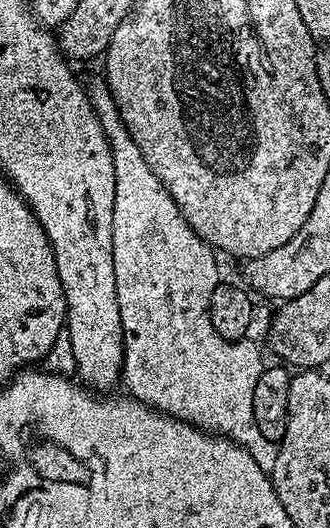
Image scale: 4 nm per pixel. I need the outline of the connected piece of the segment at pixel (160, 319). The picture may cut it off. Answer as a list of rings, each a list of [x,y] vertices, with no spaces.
[[[113,118],[112,121],[107,121],[104,124],[104,133],[110,146],[110,154],[114,158],[112,257],[114,258],[114,286],[116,287],[118,298],[118,314],[120,315],[122,338],[124,339],[123,387],[128,387],[127,395],[131,399],[141,400],[149,408],[155,408],[156,411],[163,412],[165,416],[172,416],[176,420],[183,422],[183,424],[192,424],[195,428],[200,429],[201,432],[223,436],[226,440],[233,440],[239,448],[244,448],[248,451],[250,458],[254,458],[254,462],[258,462],[258,466],[262,466],[264,472],[271,474],[274,470],[274,462],[278,458],[278,445],[270,442],[270,438],[265,438],[262,430],[258,430],[258,422],[254,422],[254,410],[252,409],[254,386],[258,383],[258,378],[264,372],[266,361],[260,357],[259,346],[251,344],[251,339],[227,340],[226,338],[222,338],[217,334],[214,326],[210,322],[208,299],[210,298],[210,294],[214,294],[214,290],[222,282],[220,268],[216,265],[216,259],[218,259],[217,253],[208,247],[206,241],[198,238],[198,234],[194,234],[192,227],[182,218],[182,214],[178,210],[174,198],[170,198],[170,194],[164,188],[164,184],[154,174],[154,170],[150,170],[150,166],[146,166],[146,158],[142,158],[142,150],[138,150],[138,142],[134,142],[134,138],[128,132],[128,127],[119,119]]]

